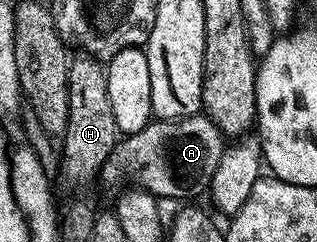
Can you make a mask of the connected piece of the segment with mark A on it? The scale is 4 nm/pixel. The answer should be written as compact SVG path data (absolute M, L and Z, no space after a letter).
M203 112L196 113L193 117L179 117L173 121L153 119L148 122L142 131L121 136L116 146L110 151L105 165L101 167L99 180L104 180L108 185L123 186L127 177L133 177L135 184L141 189L153 193L157 199L180 197L196 197L199 193L209 192L214 171L218 167L218 159L222 159L226 148L226 138L220 129Z

